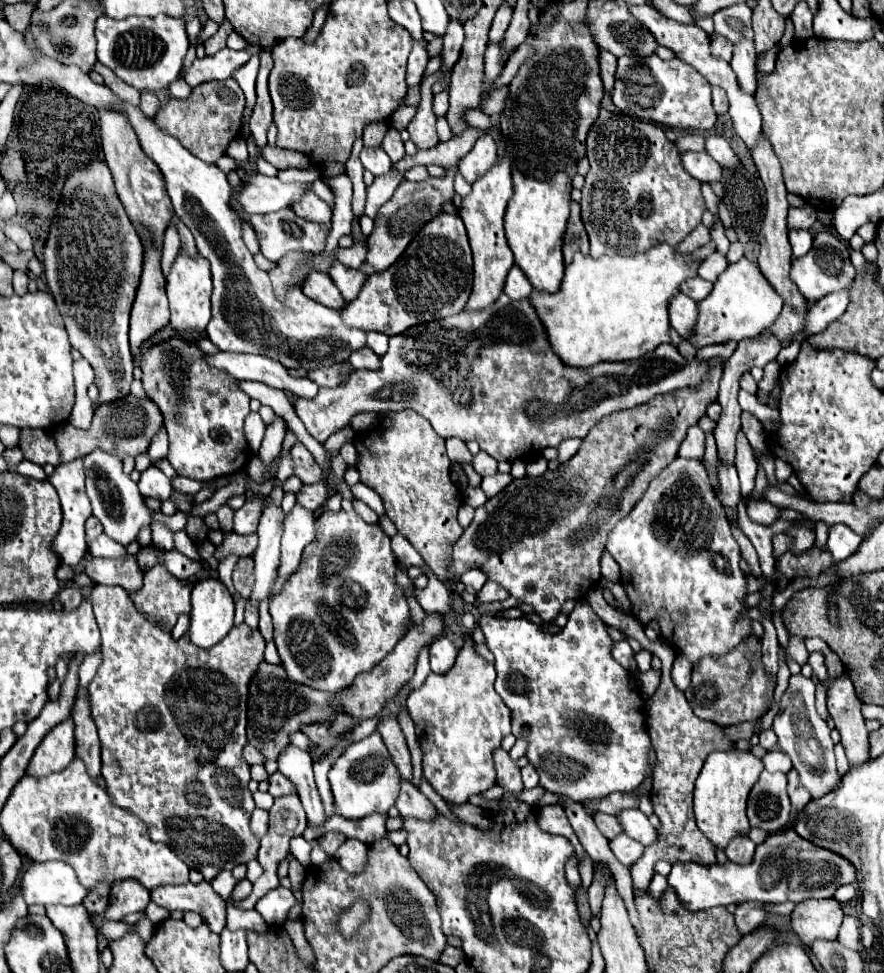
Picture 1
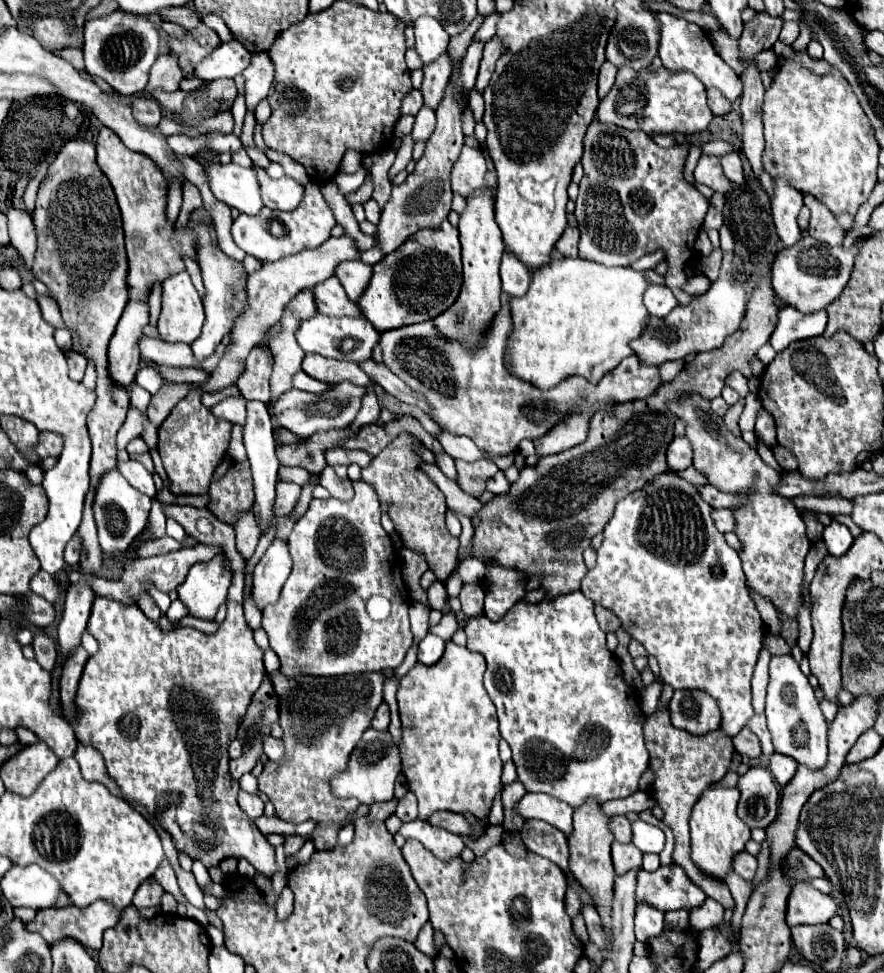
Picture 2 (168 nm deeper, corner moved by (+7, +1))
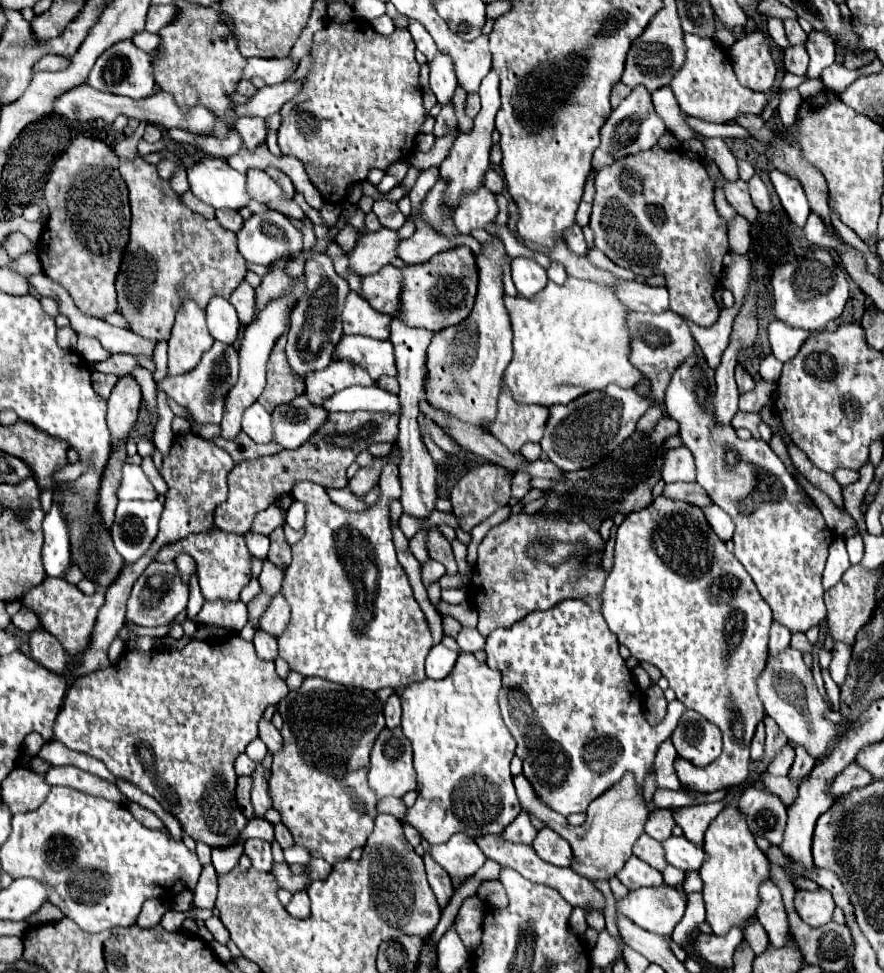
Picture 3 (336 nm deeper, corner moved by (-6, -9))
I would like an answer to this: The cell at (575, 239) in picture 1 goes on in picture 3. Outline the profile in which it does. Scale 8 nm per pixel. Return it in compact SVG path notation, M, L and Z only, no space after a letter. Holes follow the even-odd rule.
M575 224L575 226L571 228L571 234L567 234L567 246L569 246L575 254L579 254L579 256L585 256L585 254L589 252L581 226Z

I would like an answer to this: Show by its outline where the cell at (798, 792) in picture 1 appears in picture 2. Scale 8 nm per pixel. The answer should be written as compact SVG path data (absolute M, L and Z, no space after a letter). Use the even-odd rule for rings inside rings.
M772 754L770 756L770 766L768 770L772 772L774 780L780 784L780 786L786 786L792 776L796 774L796 768L798 768L798 762L790 756L782 756L782 754Z

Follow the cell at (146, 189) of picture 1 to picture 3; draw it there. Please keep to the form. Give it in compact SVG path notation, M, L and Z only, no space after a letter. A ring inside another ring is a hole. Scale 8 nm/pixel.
M141 156L133 160L119 158L119 172L129 188L129 202L131 202L131 238L127 244L127 254L123 256L123 266L117 278L117 298L119 298L119 312L129 320L129 328L143 336L151 338L153 342L169 338L169 332L175 322L175 314L185 298L193 298L199 302L201 308L207 306L211 296L229 298L233 290L243 280L247 266L245 258L239 254L237 238L233 232L221 228L217 220L207 220L201 214L189 210L179 194L171 188L169 180L163 180L161 190L161 176L157 174L155 164L145 162Z

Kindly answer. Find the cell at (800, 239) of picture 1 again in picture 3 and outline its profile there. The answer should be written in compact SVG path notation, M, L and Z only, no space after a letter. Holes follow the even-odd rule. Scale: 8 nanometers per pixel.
M771 170L771 182L775 186L777 196L781 198L781 204L789 216L789 220L797 226L803 228L805 220L809 216L809 204L807 198L803 194L803 188L799 186L799 182L795 182L795 178L787 178L787 174L779 172L779 170Z

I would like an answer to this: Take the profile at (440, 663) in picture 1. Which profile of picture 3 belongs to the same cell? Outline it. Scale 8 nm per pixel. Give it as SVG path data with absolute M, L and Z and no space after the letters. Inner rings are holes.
M437 644L437 646L433 646L431 652L427 654L425 672L427 672L427 676L433 678L433 680L445 678L445 676L453 670L455 660L457 660L457 652L445 648L443 644Z

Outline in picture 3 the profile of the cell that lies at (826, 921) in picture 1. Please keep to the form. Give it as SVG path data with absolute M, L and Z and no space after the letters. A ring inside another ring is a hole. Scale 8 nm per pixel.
M819 888L815 892L799 890L795 894L795 910L805 924L809 924L811 928L817 928L831 922L835 902L825 888Z

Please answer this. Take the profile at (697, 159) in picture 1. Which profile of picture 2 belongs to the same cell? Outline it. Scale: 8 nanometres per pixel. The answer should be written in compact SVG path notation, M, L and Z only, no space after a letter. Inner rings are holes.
M702 156L696 170L694 170L694 178L698 182L706 184L708 188L712 188L714 192L726 194L732 188L730 180L726 180L726 176L722 172L722 164L716 156Z

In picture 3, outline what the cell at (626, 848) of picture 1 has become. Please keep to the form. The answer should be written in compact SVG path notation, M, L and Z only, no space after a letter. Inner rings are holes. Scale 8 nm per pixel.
M631 856L623 870L617 874L617 878L629 888L629 890L637 890L643 886L661 886L663 876L659 870L651 868L649 864L645 864L643 860L639 860L637 856Z

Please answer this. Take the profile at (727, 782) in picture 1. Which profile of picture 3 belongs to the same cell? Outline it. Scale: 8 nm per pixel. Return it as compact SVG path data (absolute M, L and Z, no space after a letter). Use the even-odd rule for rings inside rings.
M727 806L709 824L709 828L705 832L703 850L707 854L707 860L703 862L699 874L701 874L701 880L705 884L703 886L703 900L705 900L705 908L707 908L707 924L713 928L713 934L719 934L719 936L727 934L733 926L745 928L747 920L755 914L755 906L759 904L759 894L757 894L759 882L763 882L763 878L769 878L769 860L765 858L765 854L755 844L755 836L747 828L745 814L737 806Z

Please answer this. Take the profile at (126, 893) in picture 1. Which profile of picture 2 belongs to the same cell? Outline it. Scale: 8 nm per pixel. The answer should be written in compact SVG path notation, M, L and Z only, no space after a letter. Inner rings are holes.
M98 900L98 902L90 904L88 908L66 906L66 908L46 908L46 910L38 910L36 918L26 924L26 930L28 932L38 932L48 942L48 946L54 946L56 940L60 940L64 936L70 936L70 938L78 940L84 948L100 950L104 930L106 928L112 928L118 922L118 916L120 916L120 910L116 910L110 904Z

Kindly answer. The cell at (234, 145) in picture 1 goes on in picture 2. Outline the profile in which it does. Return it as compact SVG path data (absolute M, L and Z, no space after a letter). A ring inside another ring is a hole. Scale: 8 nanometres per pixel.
M176 134L176 136L168 136L168 146L178 152L178 154L186 154L186 156L194 156L202 150L208 150L206 146L206 136L198 136L198 138L188 138L184 134Z

